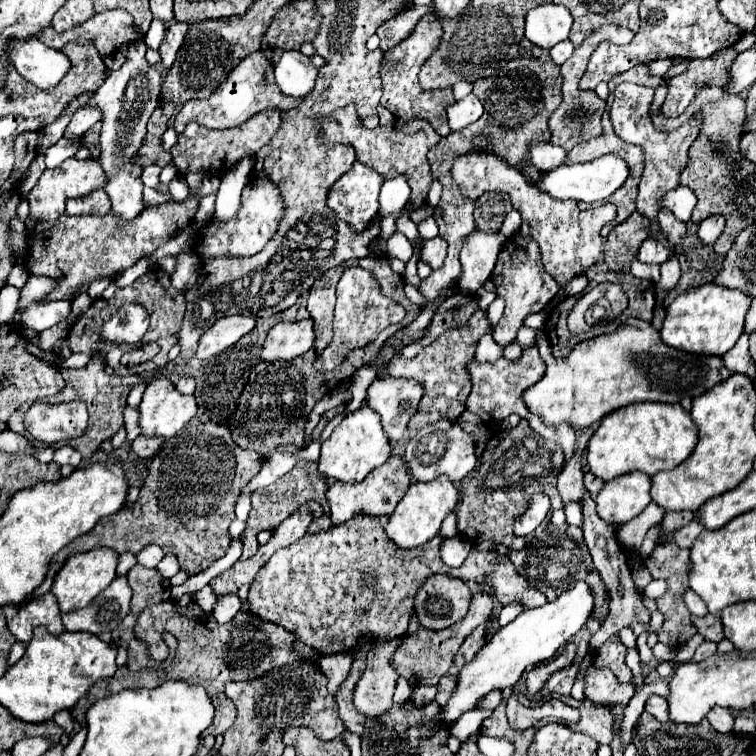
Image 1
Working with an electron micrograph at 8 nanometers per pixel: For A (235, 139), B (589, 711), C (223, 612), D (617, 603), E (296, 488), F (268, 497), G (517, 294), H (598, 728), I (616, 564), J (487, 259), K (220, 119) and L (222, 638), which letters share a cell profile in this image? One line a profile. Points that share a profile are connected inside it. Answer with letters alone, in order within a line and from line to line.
A
B H
C
D I
E F
G
J
K
L

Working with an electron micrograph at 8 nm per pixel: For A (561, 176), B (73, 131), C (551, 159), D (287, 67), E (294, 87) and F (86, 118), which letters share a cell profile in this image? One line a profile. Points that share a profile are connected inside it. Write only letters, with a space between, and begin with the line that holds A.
A
B F
C
D E

